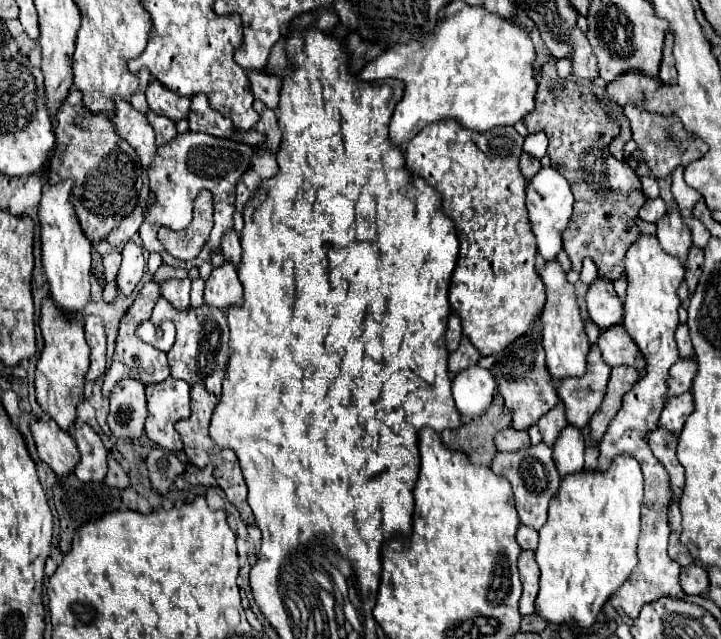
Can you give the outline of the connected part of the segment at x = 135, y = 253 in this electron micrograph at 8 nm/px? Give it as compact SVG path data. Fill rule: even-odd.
M128 241L122 251L122 265L120 265L120 273L118 273L118 287L122 293L128 295L134 291L134 287L138 285L138 281L142 277L144 267L146 267L146 261L142 255L142 247Z

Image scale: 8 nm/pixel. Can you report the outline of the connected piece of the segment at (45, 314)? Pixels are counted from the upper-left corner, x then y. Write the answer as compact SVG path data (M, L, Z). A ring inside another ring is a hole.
M52 299L44 301L40 315L44 351L36 367L36 397L38 405L68 433L76 421L76 407L84 401L84 381L90 365L90 347L84 339L84 323L80 317L64 315Z

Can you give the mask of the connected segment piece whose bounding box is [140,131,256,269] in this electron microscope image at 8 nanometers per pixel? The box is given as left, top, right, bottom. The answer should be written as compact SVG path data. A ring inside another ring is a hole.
M184 133L174 137L174 141L166 143L164 147L158 147L156 159L148 169L148 179L150 179L150 191L154 193L154 201L148 205L146 219L140 227L140 237L144 243L144 249L156 251L162 255L164 263L170 267L182 267L182 269L192 269L200 267L204 261L210 261L212 253L220 249L220 241L228 229L234 227L234 201L236 201L236 181L248 171L248 165L252 165L252 155L254 147L246 143L238 143L232 139L220 139L212 137L208 133ZM200 189L210 189L214 195L214 229L208 237L208 243L200 251L198 259L192 261L180 261L174 259L158 241L156 233L160 225L166 225L174 230L186 228L192 219L192 208Z

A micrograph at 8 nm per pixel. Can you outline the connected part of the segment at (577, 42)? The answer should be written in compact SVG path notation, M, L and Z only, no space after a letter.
M576 25L576 29L572 29L572 75L574 79L592 79L598 75L596 71L596 55L592 53L588 39L584 35L584 31Z

